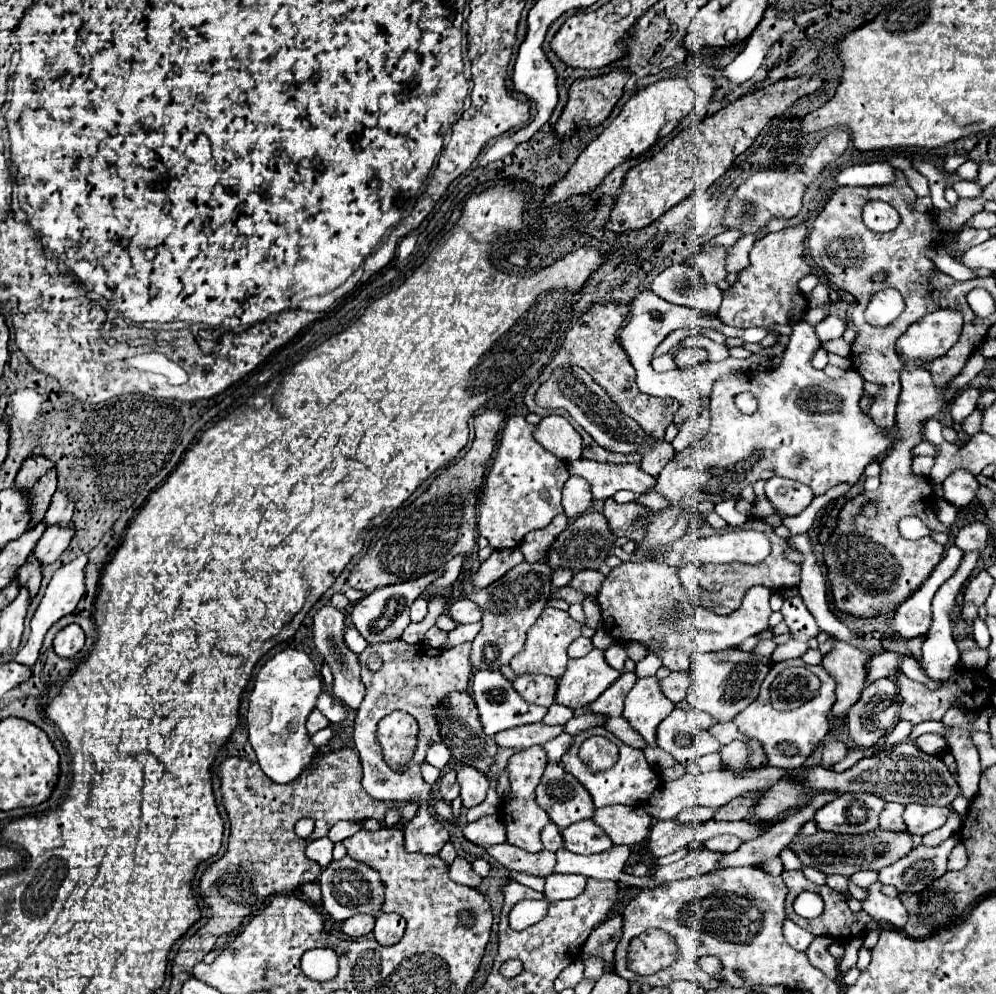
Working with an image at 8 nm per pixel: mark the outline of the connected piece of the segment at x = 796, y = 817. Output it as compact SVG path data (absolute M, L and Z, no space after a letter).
M825 792L825 794L815 794L809 804L805 804L803 808L799 808L793 814L783 816L781 820L777 820L775 824L769 826L767 832L763 832L761 836L757 836L751 842L743 842L735 852L725 854L719 862L719 868L727 868L727 866L759 866L771 858L777 858L779 852L783 848L787 848L787 844L795 838L795 834L799 832L799 828L813 820L815 812L825 806L827 802L831 802L833 798L837 798L837 794L833 792Z

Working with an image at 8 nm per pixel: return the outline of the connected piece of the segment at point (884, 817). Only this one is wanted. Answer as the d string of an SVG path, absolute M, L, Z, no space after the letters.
M887 804L879 816L879 828L885 830L905 830L903 824L903 810L905 806L901 804Z

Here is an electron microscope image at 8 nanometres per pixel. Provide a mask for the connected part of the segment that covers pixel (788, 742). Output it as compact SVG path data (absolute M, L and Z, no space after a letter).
M795 658L795 660L785 660L785 662L771 664L771 670L769 670L765 682L761 684L761 692L759 692L757 700L751 706L747 706L743 712L739 712L739 716L735 716L733 722L747 738L753 738L753 740L761 742L771 766L785 768L785 770L795 770L795 768L801 768L805 764L805 760L811 756L811 752L817 748L817 744L829 732L827 714L829 714L831 706L835 704L835 686L837 686L837 682L825 672L823 666L809 666L809 670L821 678L819 696L809 700L805 704L805 708L797 708L797 710L791 710L791 712L777 712L777 710L773 710L773 706L769 702L769 684L773 682L773 678L783 668L789 668L789 666L805 666L805 662L801 658Z

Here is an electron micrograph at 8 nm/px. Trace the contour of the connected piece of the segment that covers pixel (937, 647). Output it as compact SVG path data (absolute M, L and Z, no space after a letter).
M977 552L965 554L965 558L963 558L961 566L957 568L957 572L955 572L947 582L943 582L943 584L939 586L939 590L937 590L937 594L935 594L935 598L933 598L933 622L931 622L931 628L929 628L929 632L925 634L923 644L921 644L921 666L923 666L925 674L927 674L927 678L931 678L931 680L945 682L945 680L949 680L949 676L951 676L953 672L957 672L959 648L957 648L957 644L955 644L955 640L953 640L953 636L951 636L951 610L953 610L953 606L955 606L955 598L957 598L957 594L959 594L963 582L969 578L969 574L971 574L971 570L975 568L978 559L979 553Z

